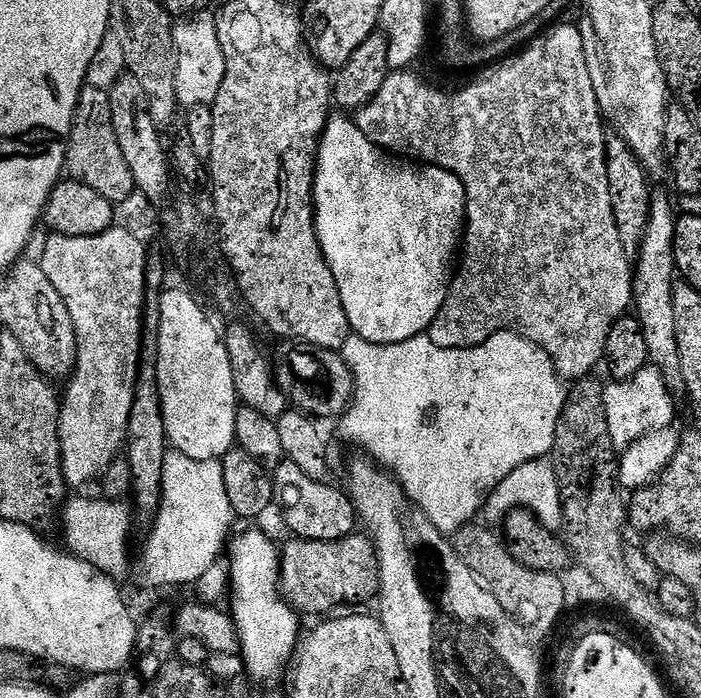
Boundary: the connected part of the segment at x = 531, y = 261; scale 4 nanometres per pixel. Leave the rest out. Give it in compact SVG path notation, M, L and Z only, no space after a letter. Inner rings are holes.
M560 22L549 28L545 35L531 41L519 54L485 67L481 71L484 73L473 84L468 84L457 92L443 92L442 89L427 84L422 77L415 76L412 70L393 71L386 78L382 90L378 90L378 94L365 108L355 113L354 119L362 134L366 134L370 142L374 142L385 152L424 166L453 172L464 183L468 195L468 211L466 231L462 237L462 259L458 264L458 274L452 277L446 302L426 335L440 348L473 348L487 342L496 332L516 332L522 338L537 344L554 362L557 372L565 381L579 382L591 377L596 363L604 360L610 330L633 307L634 268L630 257L624 253L622 242L619 241L618 226L615 225L607 182L606 121L600 114L598 94L594 94L594 81L586 67L583 34L577 25L564 23Z

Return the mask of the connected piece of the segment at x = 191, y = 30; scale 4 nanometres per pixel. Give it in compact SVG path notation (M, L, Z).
M205 10L192 15L175 25L172 37L176 43L176 93L185 109L211 106L222 90L226 78L226 58L222 54L222 42L218 38L216 16Z

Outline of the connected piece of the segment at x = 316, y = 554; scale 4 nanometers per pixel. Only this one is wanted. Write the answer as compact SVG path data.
M353 534L334 542L292 538L288 545L283 545L280 554L280 590L297 613L305 617L323 617L340 610L335 608L343 604L360 604L379 593L380 563L376 557L376 545L367 535L360 535Z

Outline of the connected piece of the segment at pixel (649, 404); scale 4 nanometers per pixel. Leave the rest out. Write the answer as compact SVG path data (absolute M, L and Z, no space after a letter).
M643 368L638 370L638 374L634 374L634 378L612 382L609 385L609 388L603 389L603 393L606 422L613 448L625 450L651 432L673 426L676 416L673 393L664 381L664 375L656 368Z

